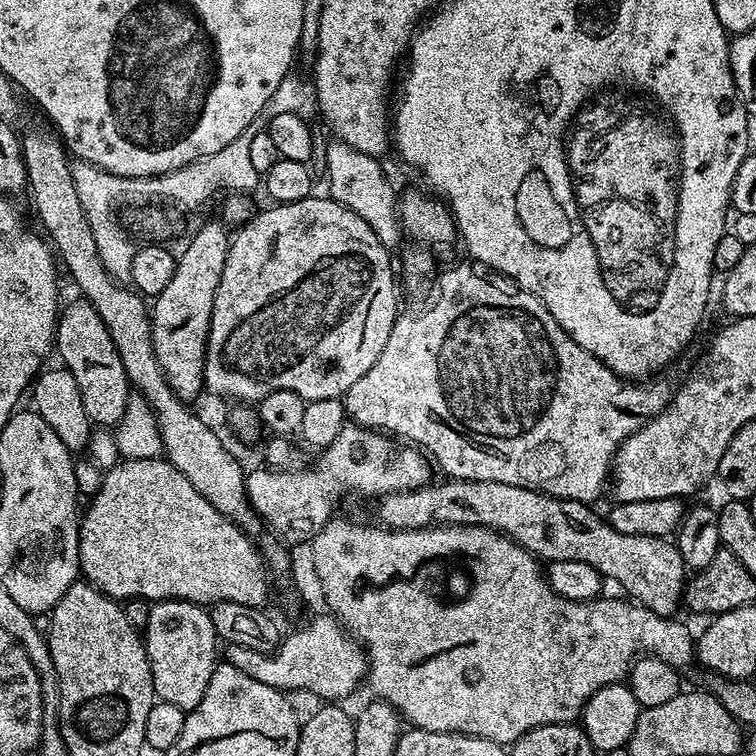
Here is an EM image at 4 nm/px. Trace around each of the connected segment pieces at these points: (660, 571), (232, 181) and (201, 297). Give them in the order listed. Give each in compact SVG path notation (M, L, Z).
M451 478L441 479L441 484L437 482L429 483L423 488L415 488L409 492L391 492L388 496L379 497L375 501L376 516L375 519L379 521L383 527L386 528L430 528L433 526L455 526L457 524L469 524L470 526L482 526L483 528L492 528L495 532L501 532L503 536L508 536L516 544L520 544L532 553L533 556L539 558L544 562L551 562L554 560L573 560L574 562L587 562L590 566L594 566L594 570L600 572L601 577L612 580L617 580L622 587L625 588L627 595L631 597L637 604L641 604L644 608L649 608L654 614L659 616L666 616L669 618L677 615L676 607L682 604L686 596L686 566L682 562L682 554L676 549L675 543L671 539L662 536L639 536L638 534L618 534L618 530L614 530L606 523L605 517L600 516L595 512L595 507L583 504L577 500L560 500L557 496L548 496L545 492L535 492L529 488L522 486L510 486L506 482L490 482L489 480L454 480Z
M247 128L242 135L234 138L230 146L222 146L218 154L210 154L182 166L178 170L166 173L165 176L143 176L142 178L126 178L115 176L93 164L76 162L72 165L74 186L78 190L78 202L82 202L82 210L90 222L90 230L94 234L94 242L98 250L98 258L108 275L117 282L128 282L132 278L132 259L137 245L132 244L130 237L124 233L120 220L116 215L123 204L148 204L151 200L169 200L180 208L196 208L204 204L219 188L228 188L233 193L252 194L262 184L262 174L254 170L254 161L250 159L250 141L257 129Z
M223 223L202 225L185 246L184 253L179 253L170 282L166 282L166 288L150 304L152 345L158 366L170 390L183 402L192 402L199 392L205 391L204 350L229 239L229 229Z

